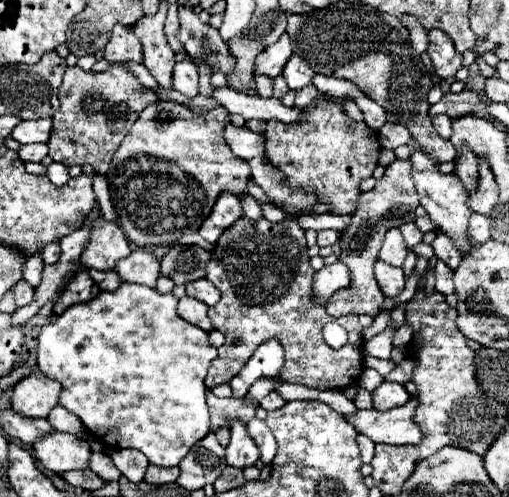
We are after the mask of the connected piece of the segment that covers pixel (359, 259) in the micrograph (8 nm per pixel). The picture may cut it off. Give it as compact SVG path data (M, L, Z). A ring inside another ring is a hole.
M395 160L393 164L387 166L385 174L375 182L375 188L371 192L359 194L357 210L351 216L351 224L343 230L341 234L341 256L339 260L349 268L351 274L351 284L347 288L341 288L333 294L333 298L327 304L327 312L335 318L345 316L345 314L369 314L377 316L385 296L379 292L375 274L373 274L373 264L377 262L377 254L383 242L383 236L389 228L399 228L407 222L415 220L415 208L419 206L417 202L417 192L409 174L411 166L409 160Z

